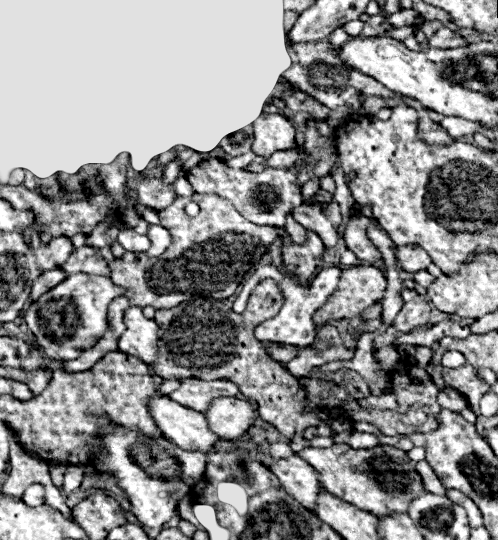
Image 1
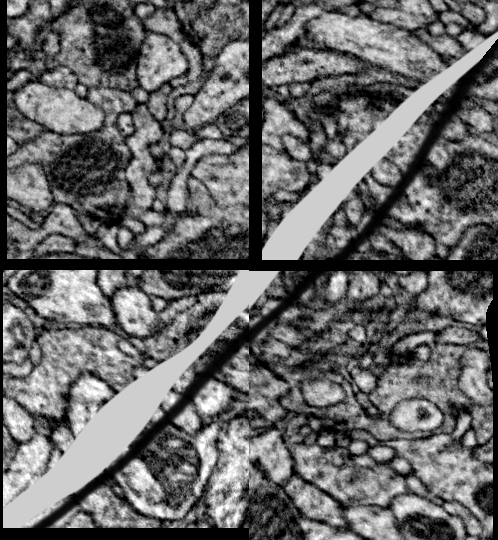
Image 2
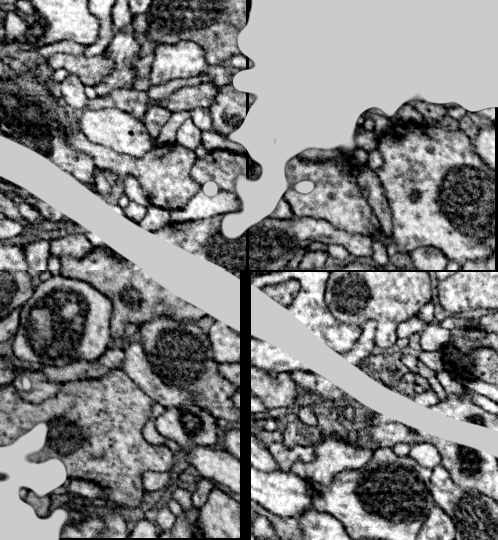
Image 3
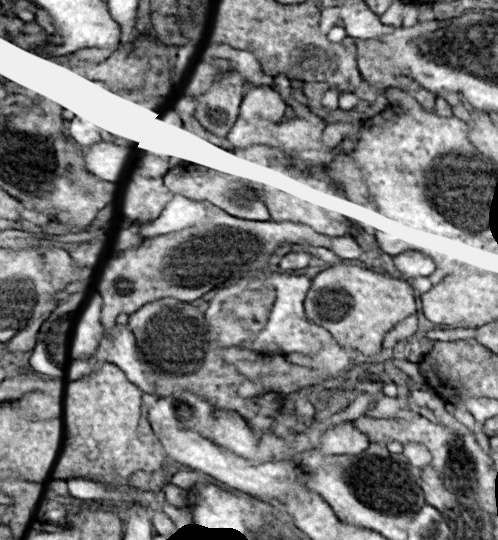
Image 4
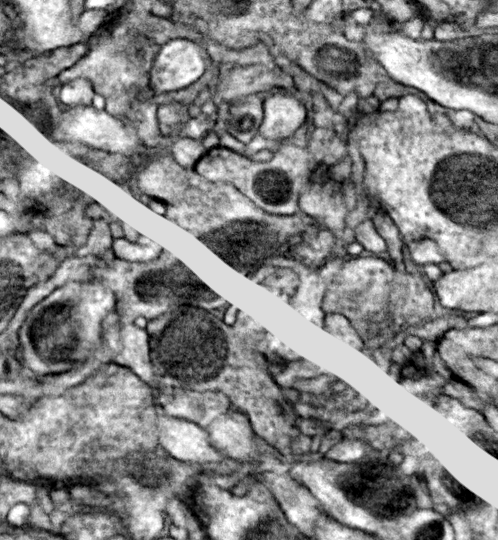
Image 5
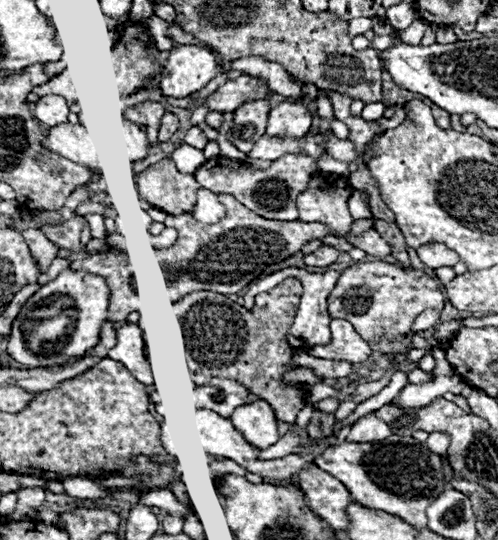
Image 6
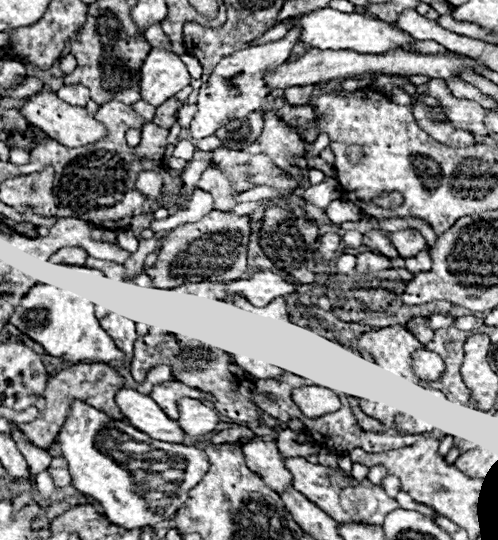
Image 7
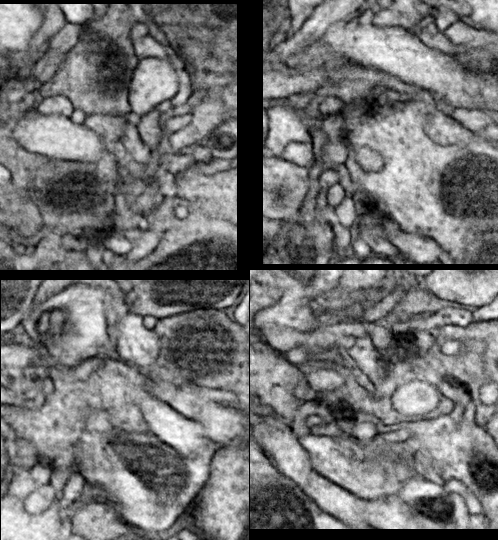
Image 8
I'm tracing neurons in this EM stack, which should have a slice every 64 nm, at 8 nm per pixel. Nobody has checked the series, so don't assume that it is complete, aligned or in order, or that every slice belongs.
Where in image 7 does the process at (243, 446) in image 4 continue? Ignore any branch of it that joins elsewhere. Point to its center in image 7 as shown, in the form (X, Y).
(198, 420)

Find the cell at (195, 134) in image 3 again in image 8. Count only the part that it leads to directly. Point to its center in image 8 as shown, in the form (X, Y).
(210, 114)

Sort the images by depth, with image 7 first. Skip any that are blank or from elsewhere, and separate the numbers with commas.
7, 2, 8, 1, 5, 6, 4, 3

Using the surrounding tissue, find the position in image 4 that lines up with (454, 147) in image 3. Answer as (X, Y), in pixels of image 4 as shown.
(445, 134)

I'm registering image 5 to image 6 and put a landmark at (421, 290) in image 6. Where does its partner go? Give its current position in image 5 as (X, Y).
(412, 287)

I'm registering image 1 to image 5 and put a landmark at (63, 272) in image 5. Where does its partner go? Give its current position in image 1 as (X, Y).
(70, 263)

